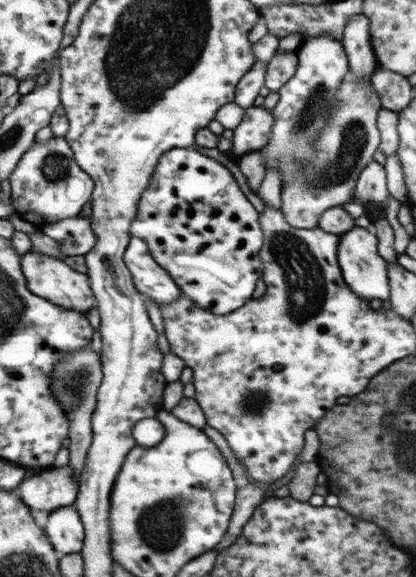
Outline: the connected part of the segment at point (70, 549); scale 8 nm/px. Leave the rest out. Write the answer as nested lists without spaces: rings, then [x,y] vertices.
[[[62,506],[48,514],[48,522],[44,526],[47,536],[54,548],[63,555],[81,552],[85,540],[85,529],[74,506]]]

